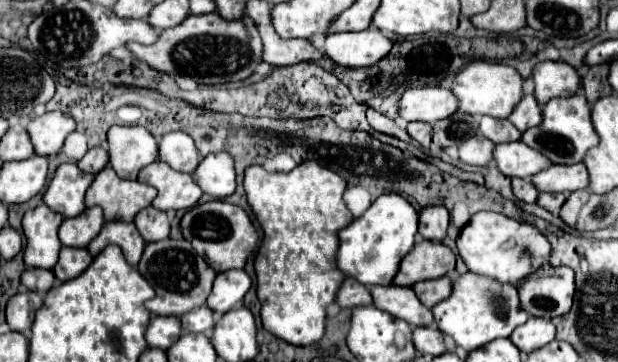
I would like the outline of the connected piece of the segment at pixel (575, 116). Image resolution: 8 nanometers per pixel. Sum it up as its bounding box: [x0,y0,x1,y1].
[522,93,600,165]

